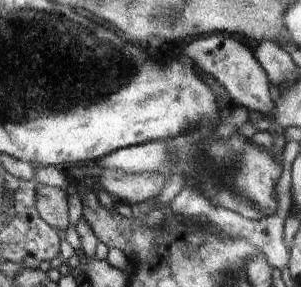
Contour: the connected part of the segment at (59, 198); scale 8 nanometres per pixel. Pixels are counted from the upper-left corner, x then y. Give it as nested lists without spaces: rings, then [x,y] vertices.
[[[38,184],[36,187],[36,209],[51,226],[67,230],[68,193],[56,187]]]

